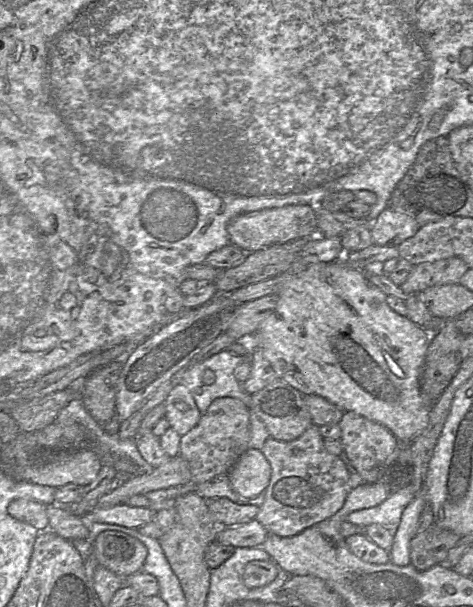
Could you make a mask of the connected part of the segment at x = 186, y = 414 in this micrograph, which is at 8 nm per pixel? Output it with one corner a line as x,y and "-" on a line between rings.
181,384
175,385
164,400
165,417
169,427
180,436
189,432
199,421
201,412
190,390

